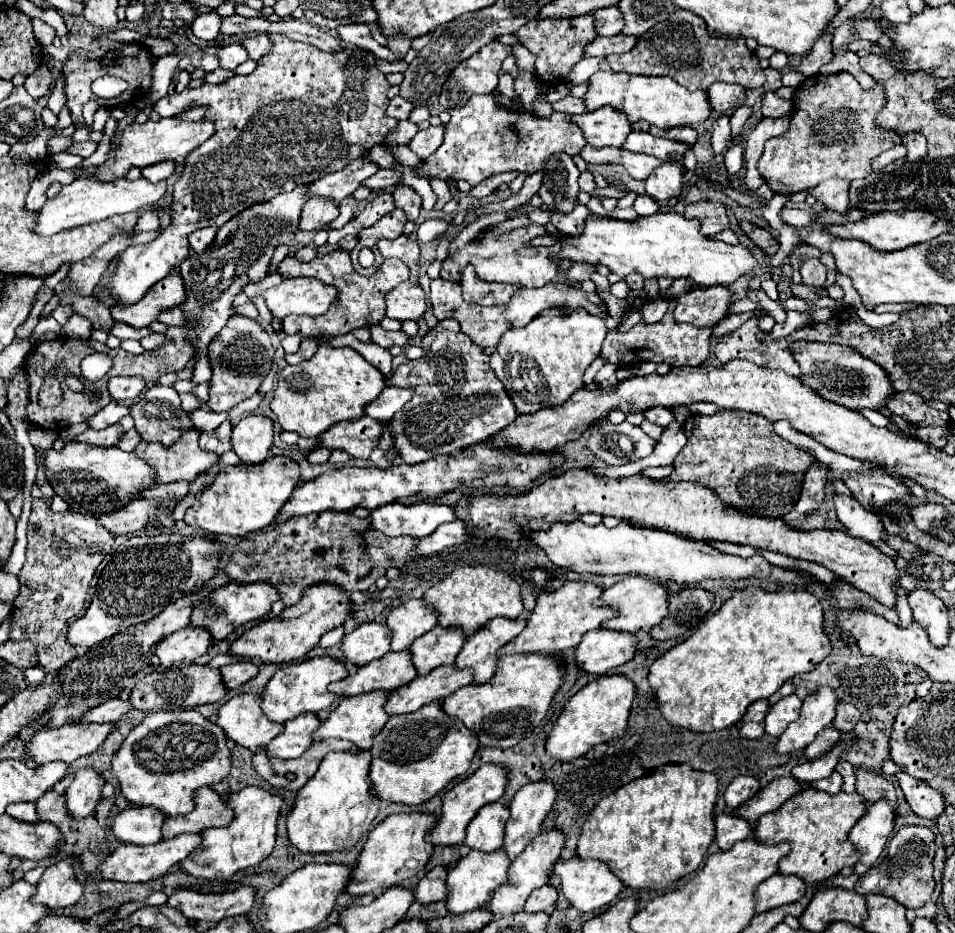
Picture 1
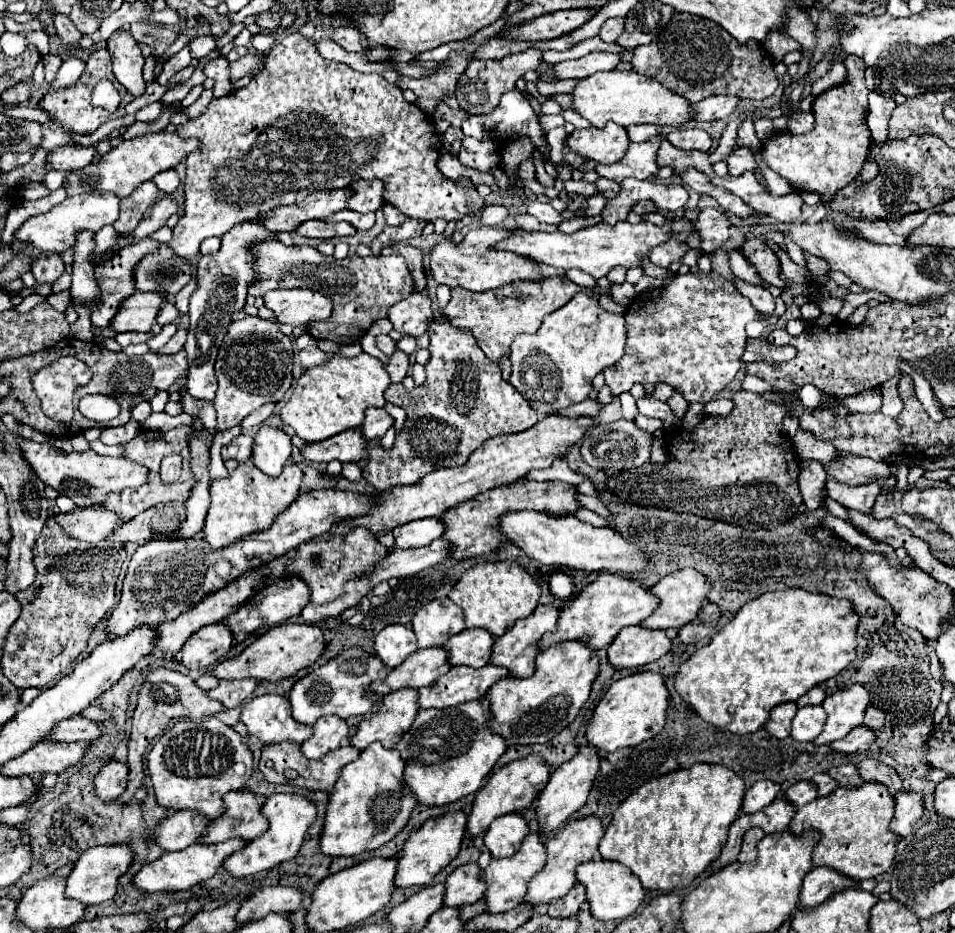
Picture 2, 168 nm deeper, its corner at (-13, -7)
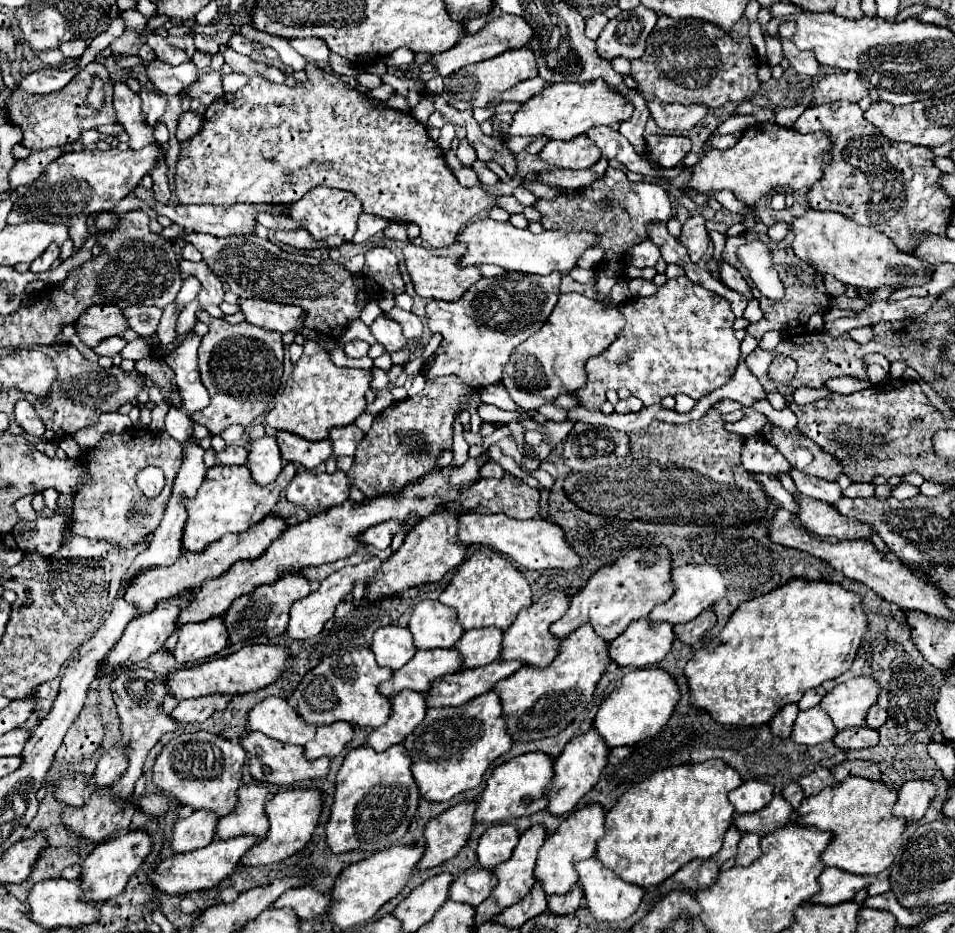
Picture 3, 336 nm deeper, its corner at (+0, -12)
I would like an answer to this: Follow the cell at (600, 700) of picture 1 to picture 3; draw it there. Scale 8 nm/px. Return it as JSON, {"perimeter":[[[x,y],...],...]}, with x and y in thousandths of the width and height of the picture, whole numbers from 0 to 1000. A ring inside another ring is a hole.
{"perimeter":[[[680,715],[661,719],[650,728],[644,741],[627,758],[623,768],[623,781],[629,786],[629,790],[638,801],[665,798],[673,792],[686,790],[692,783],[692,779],[705,766],[711,749],[713,749],[711,734],[707,726],[701,723],[696,717]]]}

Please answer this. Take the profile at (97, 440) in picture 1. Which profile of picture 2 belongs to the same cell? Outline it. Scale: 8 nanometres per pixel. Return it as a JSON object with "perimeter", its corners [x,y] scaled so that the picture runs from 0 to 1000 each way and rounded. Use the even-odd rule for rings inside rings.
{"perimeter":[[[136,450],[132,457],[109,459],[105,472],[107,472],[109,476],[113,476],[113,478],[115,478],[115,476],[132,476],[132,474],[136,474],[136,472],[142,467],[145,459],[147,459],[147,454],[145,454],[142,450]]]}

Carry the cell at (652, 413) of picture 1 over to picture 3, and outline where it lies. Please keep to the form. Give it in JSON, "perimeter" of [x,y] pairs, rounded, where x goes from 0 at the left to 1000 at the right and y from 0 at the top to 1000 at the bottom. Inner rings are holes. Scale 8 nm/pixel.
{"perimeter":[[[659,426],[659,428],[652,428],[644,434],[644,441],[646,443],[663,443],[663,441],[669,441],[673,436],[673,432],[667,428],[667,426]]]}

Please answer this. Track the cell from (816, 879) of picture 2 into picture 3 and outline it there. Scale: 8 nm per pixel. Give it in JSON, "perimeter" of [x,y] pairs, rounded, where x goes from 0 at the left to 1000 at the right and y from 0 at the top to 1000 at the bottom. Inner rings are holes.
{"perimeter":[[[866,929],[858,940],[858,949],[860,949],[860,955],[849,964],[849,968],[879,970],[879,968],[891,966],[899,953],[910,951],[910,940]]]}

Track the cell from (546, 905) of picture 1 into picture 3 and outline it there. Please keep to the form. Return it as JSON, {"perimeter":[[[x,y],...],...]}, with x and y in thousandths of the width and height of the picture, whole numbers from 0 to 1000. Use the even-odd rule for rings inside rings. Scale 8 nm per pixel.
{"perimeter":[[[602,951],[600,955],[596,955],[592,959],[577,959],[575,961],[575,976],[579,976],[581,981],[598,981],[608,972],[610,961],[613,959],[610,959],[608,951]]]}

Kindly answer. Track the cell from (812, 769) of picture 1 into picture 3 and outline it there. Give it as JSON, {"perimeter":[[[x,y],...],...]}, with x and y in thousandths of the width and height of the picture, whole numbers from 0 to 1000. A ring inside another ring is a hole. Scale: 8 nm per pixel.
{"perimeter":[[[812,852],[809,859],[801,867],[793,869],[788,874],[770,874],[768,884],[770,884],[770,889],[774,889],[776,895],[791,893],[791,895],[799,897],[799,895],[820,886],[826,878],[828,878],[828,863],[818,852]]]}

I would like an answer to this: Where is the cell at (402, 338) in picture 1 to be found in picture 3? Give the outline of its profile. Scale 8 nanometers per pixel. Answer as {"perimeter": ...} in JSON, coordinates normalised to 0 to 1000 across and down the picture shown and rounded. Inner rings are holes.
{"perimeter":[[[368,365],[359,374],[361,374],[363,383],[380,383],[386,376],[386,368],[382,368],[382,365]]]}

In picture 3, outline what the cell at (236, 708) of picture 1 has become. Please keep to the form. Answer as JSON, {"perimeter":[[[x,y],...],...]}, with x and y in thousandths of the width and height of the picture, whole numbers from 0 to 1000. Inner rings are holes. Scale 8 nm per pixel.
{"perimeter":[[[280,747],[261,762],[261,781],[273,783],[294,796],[319,798],[330,788],[330,777],[324,777],[307,762],[301,749]]]}

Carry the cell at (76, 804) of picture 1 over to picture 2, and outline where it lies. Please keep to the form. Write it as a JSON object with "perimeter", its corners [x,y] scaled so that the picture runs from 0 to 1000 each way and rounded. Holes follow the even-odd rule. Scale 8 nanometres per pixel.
{"perimeter":[[[115,815],[105,823],[98,834],[98,847],[107,860],[119,860],[132,847],[134,836],[134,821],[124,815]]]}

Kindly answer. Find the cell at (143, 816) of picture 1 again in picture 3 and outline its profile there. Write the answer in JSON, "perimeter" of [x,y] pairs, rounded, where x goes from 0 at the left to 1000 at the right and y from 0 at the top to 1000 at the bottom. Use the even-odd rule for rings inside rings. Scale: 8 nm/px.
{"perimeter":[[[215,867],[202,869],[200,876],[185,880],[181,886],[181,901],[179,901],[181,912],[198,914],[223,904],[227,880],[229,880],[229,874],[223,874]]]}

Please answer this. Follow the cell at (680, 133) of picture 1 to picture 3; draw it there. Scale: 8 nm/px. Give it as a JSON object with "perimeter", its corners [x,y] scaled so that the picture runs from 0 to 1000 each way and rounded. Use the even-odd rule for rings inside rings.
{"perimeter":[[[677,145],[675,147],[677,168],[692,179],[707,179],[724,162],[721,147],[707,145]]]}

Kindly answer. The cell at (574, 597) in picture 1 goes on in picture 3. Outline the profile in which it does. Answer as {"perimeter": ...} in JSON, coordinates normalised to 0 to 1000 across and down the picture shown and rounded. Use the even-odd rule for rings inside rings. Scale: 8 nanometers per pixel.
{"perimeter":[[[696,584],[661,588],[638,608],[627,610],[615,623],[615,627],[598,640],[596,655],[577,670],[577,678],[590,685],[610,668],[619,668],[623,678],[634,687],[646,685],[661,666],[677,661],[686,648],[696,646],[705,638],[707,631],[703,627],[703,603],[703,591]]]}

